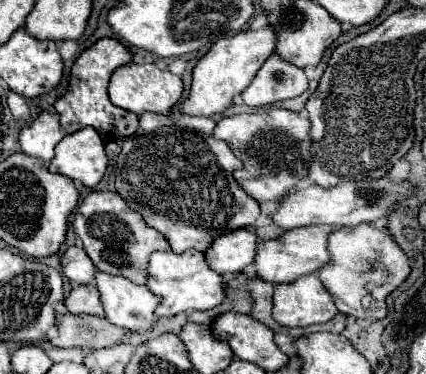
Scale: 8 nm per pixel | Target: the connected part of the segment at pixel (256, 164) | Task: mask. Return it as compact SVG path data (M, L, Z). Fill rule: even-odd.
M267 109L251 115L233 115L219 119L213 137L229 143L235 157L243 161L243 169L235 171L233 175L253 199L263 203L283 199L289 189L293 189L297 181L307 175L307 165L311 161L309 127L309 121L293 111ZM255 147L261 147L261 153Z

